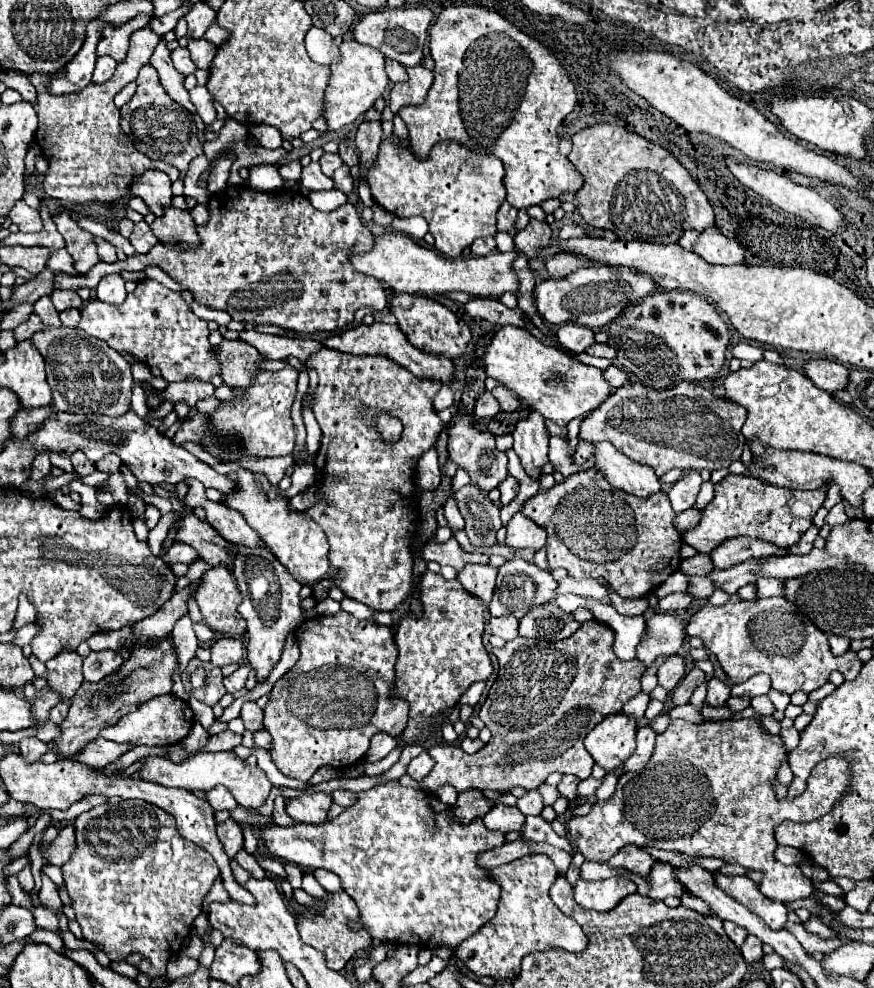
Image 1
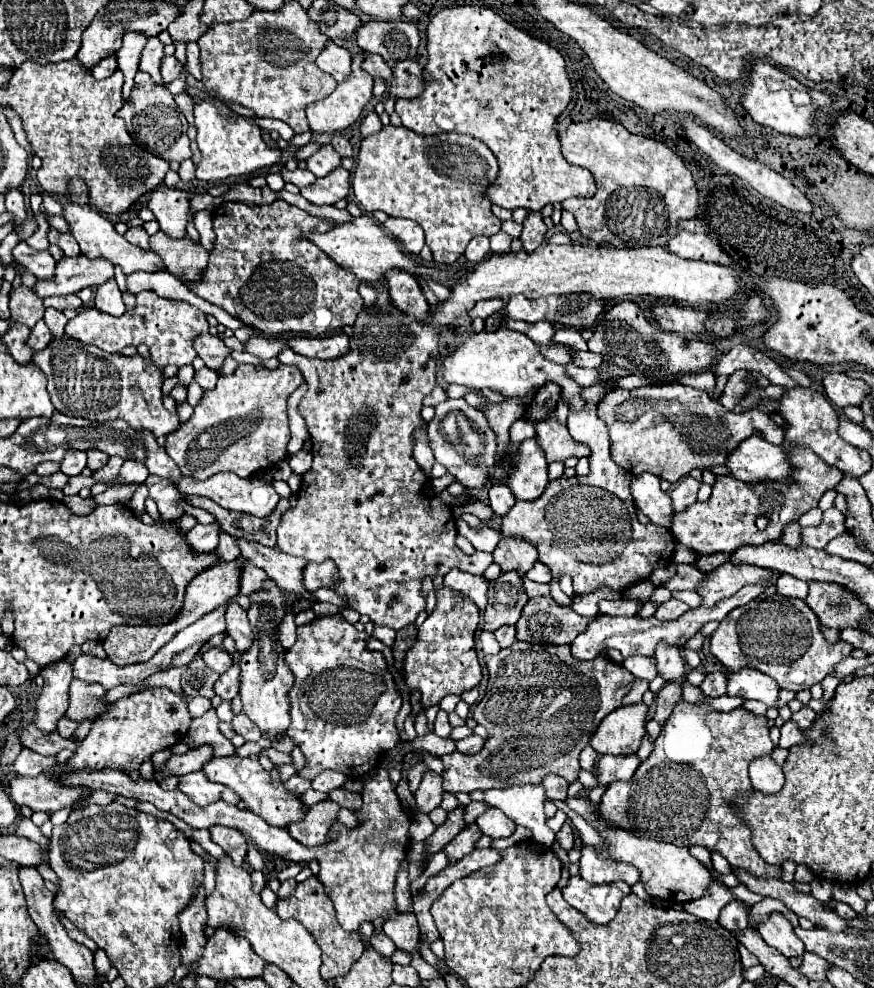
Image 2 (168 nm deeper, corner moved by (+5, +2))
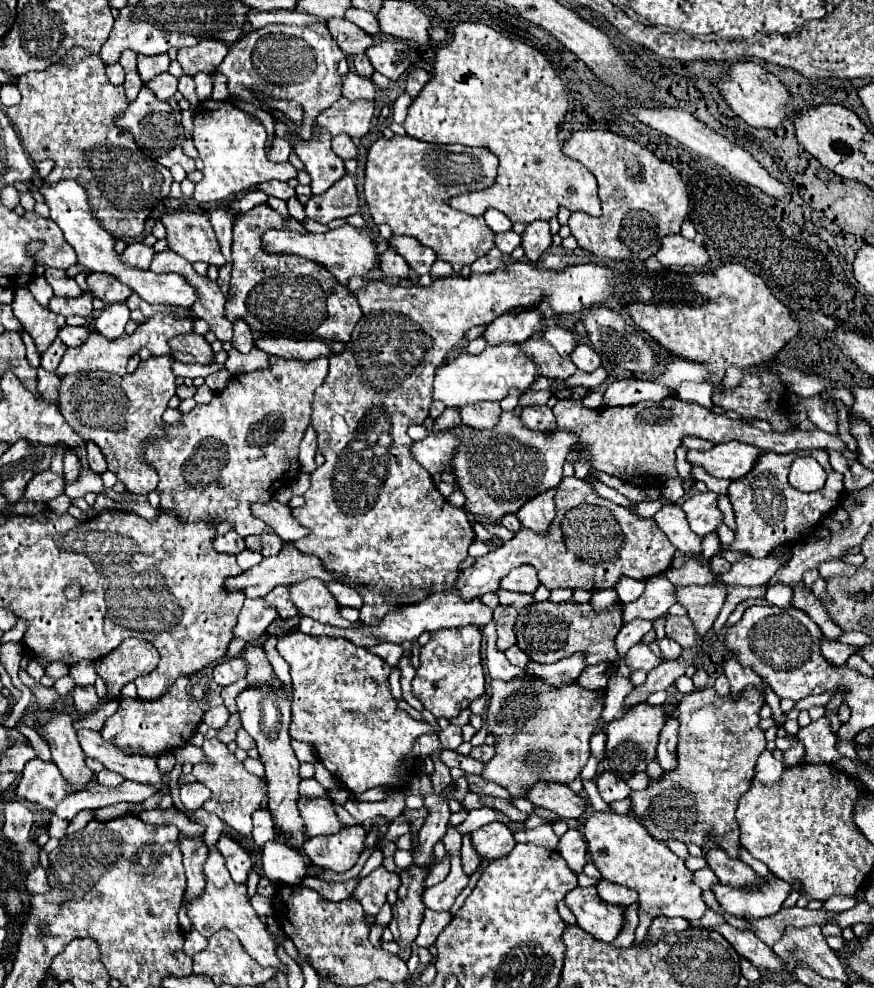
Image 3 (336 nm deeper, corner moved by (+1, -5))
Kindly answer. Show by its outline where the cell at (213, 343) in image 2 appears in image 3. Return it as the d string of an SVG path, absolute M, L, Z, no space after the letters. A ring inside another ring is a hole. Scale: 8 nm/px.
M197 333L177 335L177 337L169 339L169 347L171 347L169 355L173 361L201 363L201 365L209 365L213 361L211 345Z

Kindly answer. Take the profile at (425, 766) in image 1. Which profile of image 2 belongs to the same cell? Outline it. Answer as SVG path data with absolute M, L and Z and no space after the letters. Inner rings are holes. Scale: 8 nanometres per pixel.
M425 770L423 772L423 778L421 778L421 784L415 792L415 800L417 800L417 808L419 812L423 814L429 814L433 808L437 808L441 804L441 794L443 794L443 788L441 788L441 776L433 770Z

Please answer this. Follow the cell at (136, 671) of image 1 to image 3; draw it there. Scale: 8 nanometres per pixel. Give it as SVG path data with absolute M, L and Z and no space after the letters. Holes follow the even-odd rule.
M75 687L73 689L73 701L79 713L91 713L99 705L99 697L95 693L95 687Z

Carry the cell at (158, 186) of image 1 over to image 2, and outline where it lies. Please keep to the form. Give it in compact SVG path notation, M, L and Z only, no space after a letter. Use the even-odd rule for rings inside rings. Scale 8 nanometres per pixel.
M161 184L161 186L157 186L157 190L151 192L147 206L155 214L159 226L165 234L169 234L173 238L185 236L185 224L191 218L187 192Z

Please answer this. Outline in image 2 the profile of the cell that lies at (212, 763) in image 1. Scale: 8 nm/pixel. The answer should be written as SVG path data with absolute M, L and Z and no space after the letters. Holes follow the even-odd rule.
M223 756L223 758L209 758L203 764L203 774L207 776L207 780L211 782L219 782L227 788L231 788L241 802L245 804L245 808L249 808L251 812L255 812L257 816L261 816L263 820L267 820L273 826L289 826L291 822L297 822L303 818L303 804L299 800L299 796L287 792L281 784L281 780L273 780L259 762L253 762L251 758L241 758L241 756Z

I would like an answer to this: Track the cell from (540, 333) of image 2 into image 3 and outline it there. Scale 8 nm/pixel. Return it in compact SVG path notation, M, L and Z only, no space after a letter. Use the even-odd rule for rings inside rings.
M553 325L553 327L545 329L543 337L545 337L545 339L559 351L561 357L569 357L571 351L573 351L573 347L577 347L577 339L575 339L575 335L573 335L569 329L559 327L559 325Z

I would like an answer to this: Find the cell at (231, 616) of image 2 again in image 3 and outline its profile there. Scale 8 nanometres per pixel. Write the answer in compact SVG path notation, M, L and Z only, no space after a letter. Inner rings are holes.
M247 645L243 659L249 665L249 671L245 677L249 687L267 687L267 685L275 683L275 673L273 673L273 669L259 645Z

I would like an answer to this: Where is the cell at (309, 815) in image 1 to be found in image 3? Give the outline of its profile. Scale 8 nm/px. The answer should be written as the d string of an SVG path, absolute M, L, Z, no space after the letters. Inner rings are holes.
M343 827L335 835L311 837L303 845L303 853L309 861L321 869L329 869L333 873L349 871L359 855L365 849L367 831L359 827Z

